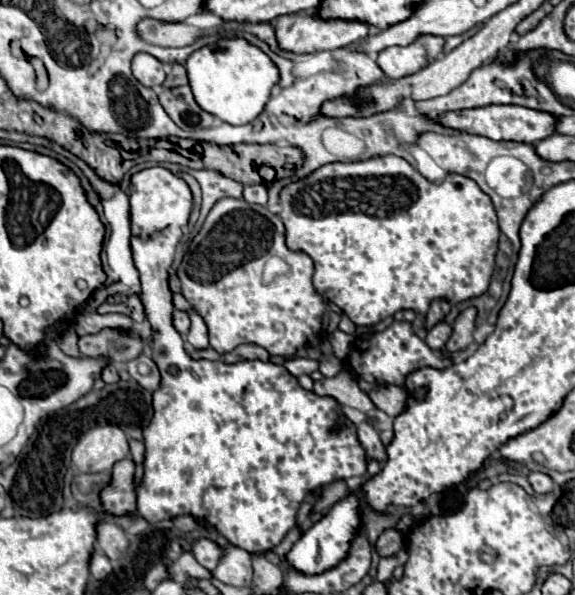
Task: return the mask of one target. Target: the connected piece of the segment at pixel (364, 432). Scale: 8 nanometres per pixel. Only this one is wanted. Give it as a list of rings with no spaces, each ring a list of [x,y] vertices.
[[[367,421],[357,425],[357,437],[359,437],[359,443],[363,445],[363,449],[367,453],[367,459],[373,459],[379,463],[383,463],[387,459],[387,453],[385,453],[381,439],[379,439],[379,433]]]

